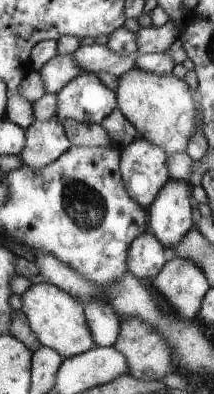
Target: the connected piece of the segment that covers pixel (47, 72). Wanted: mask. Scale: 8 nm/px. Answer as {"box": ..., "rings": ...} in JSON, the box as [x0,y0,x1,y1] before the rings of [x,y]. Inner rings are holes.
{"box":[39,53,83,93],"rings":[[[59,53],[39,70],[47,93],[62,91],[71,80],[83,73],[83,68],[75,62],[73,54],[63,55]]]}

